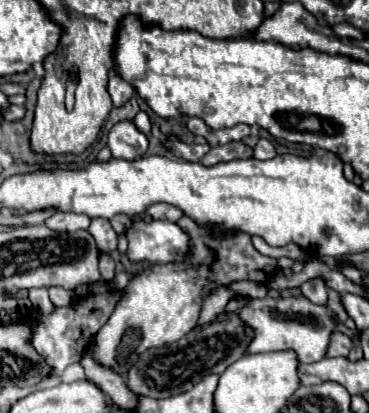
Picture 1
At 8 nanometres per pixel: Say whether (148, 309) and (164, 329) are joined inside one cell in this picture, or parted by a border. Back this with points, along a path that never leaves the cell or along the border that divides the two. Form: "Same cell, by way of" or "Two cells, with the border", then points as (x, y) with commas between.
Same cell, by way of (163, 318)

